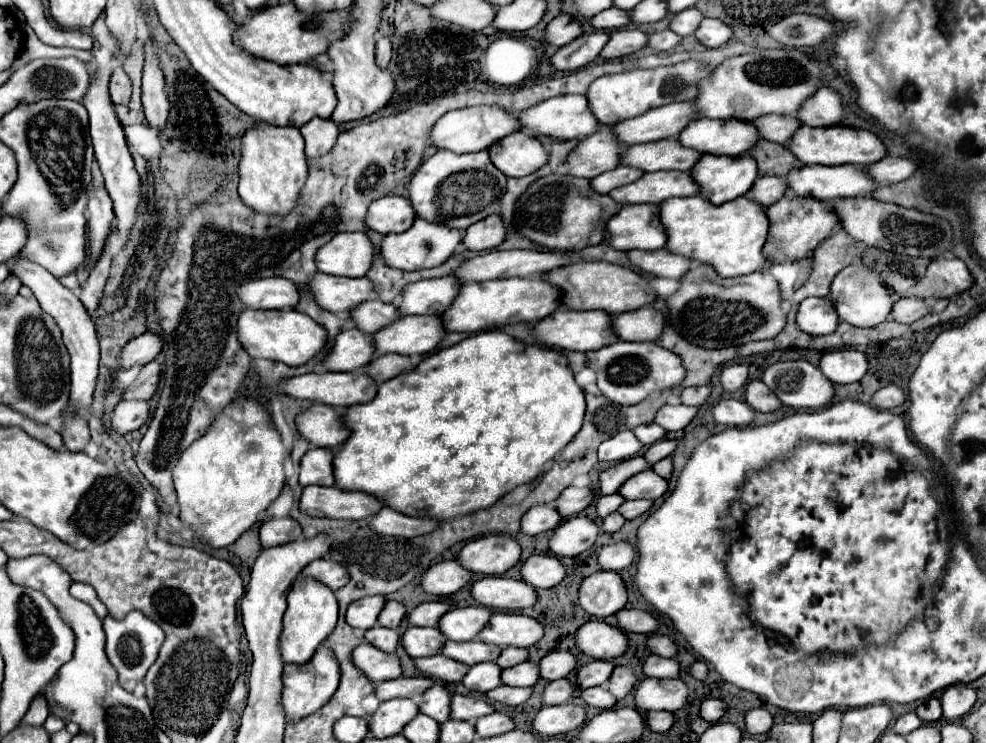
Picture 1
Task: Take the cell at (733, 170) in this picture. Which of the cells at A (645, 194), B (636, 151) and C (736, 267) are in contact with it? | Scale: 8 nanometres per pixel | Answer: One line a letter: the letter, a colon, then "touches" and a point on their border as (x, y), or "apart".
A: touches (696, 182)
B: touches (697, 163)
C: touches (721, 203)

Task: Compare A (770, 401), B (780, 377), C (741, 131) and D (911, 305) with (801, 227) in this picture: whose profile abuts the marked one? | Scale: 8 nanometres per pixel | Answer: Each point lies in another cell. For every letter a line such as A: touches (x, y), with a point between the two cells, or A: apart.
A: apart
B: apart
C: apart
D: apart

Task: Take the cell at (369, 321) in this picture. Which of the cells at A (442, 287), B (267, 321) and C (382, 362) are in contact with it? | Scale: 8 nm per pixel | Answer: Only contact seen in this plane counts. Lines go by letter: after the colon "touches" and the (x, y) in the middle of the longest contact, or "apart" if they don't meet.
A: touches (398, 310)
B: apart
C: apart

